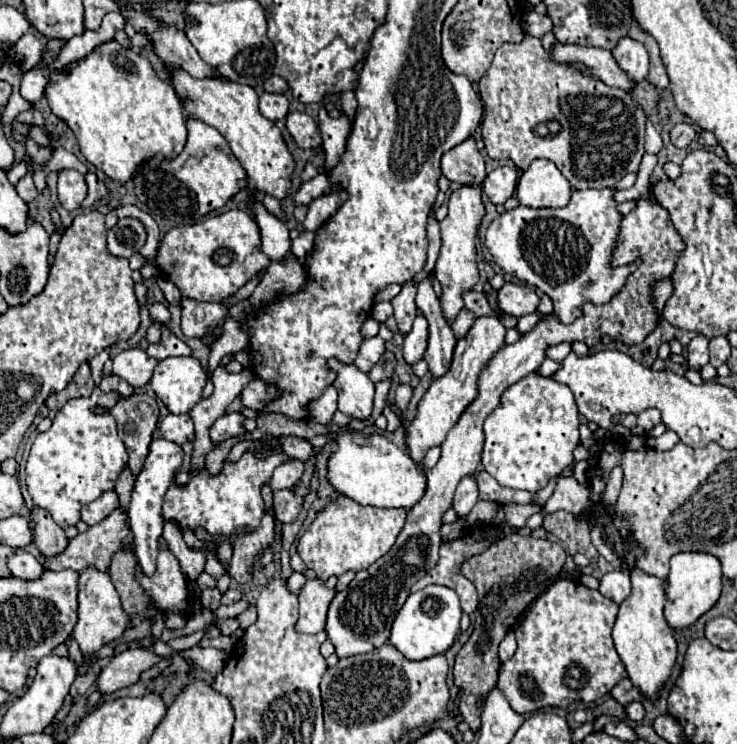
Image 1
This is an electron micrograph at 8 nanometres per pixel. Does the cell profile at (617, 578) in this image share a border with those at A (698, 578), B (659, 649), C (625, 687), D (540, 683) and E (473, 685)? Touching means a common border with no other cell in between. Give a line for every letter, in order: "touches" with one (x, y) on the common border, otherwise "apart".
A: apart
B: touches (631, 588)
C: apart
D: touches (607, 598)
E: apart

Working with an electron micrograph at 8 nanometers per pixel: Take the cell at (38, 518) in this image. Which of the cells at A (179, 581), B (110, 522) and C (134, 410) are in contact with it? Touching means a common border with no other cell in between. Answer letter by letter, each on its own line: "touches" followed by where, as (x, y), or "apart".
A: apart
B: touches (60, 551)
C: apart

